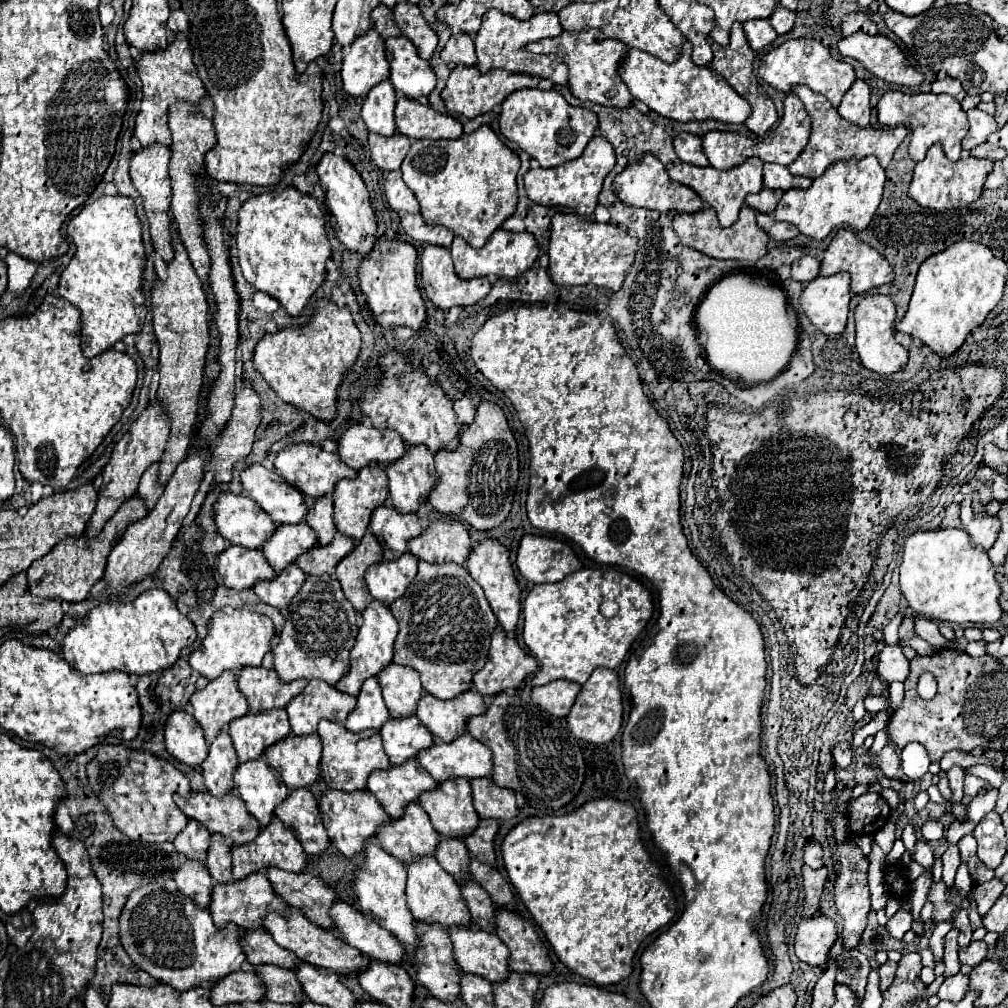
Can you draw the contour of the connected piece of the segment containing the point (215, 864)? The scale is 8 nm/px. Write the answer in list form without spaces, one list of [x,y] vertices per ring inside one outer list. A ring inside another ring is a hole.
[[[212,835],[210,841],[210,855],[206,857],[206,867],[214,881],[218,883],[230,883],[232,877],[232,855],[230,855],[232,843],[230,839],[222,839],[222,835]]]

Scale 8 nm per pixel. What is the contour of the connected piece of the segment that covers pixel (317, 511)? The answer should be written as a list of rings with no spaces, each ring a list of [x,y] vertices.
[[[324,495],[322,499],[316,499],[306,515],[306,523],[316,531],[322,547],[330,545],[334,539],[334,533],[336,533],[336,525],[334,525],[332,515],[334,515],[332,495]]]

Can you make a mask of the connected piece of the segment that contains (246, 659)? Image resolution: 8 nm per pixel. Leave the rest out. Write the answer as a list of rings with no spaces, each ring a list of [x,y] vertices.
[[[234,611],[234,613],[214,613],[212,627],[208,637],[202,641],[202,647],[190,655],[190,665],[204,675],[206,679],[218,679],[224,671],[238,671],[244,667],[260,667],[264,655],[270,651],[270,641],[274,637],[274,625],[264,615],[250,611]]]

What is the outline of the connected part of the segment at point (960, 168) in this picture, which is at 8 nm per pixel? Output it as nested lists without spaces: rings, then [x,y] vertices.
[[[932,145],[926,153],[924,161],[916,163],[914,169],[914,179],[910,183],[910,197],[922,205],[922,207],[932,207],[932,209],[958,209],[974,203],[982,191],[984,191],[984,181],[986,175],[994,169],[994,161],[990,159],[976,159],[970,155],[964,155],[956,163],[952,163],[944,151],[942,145]]]

